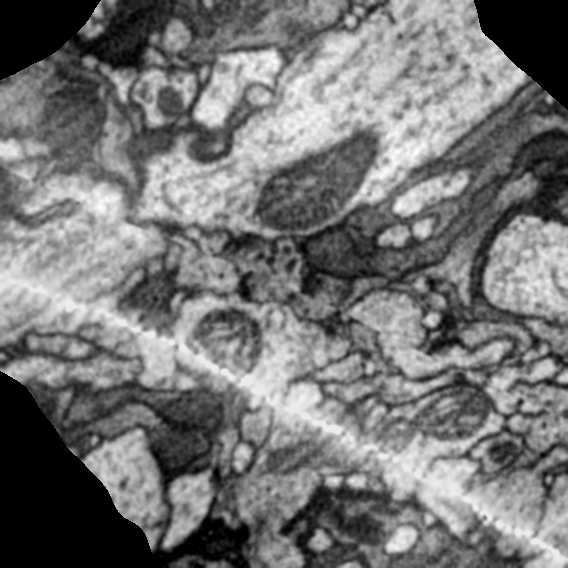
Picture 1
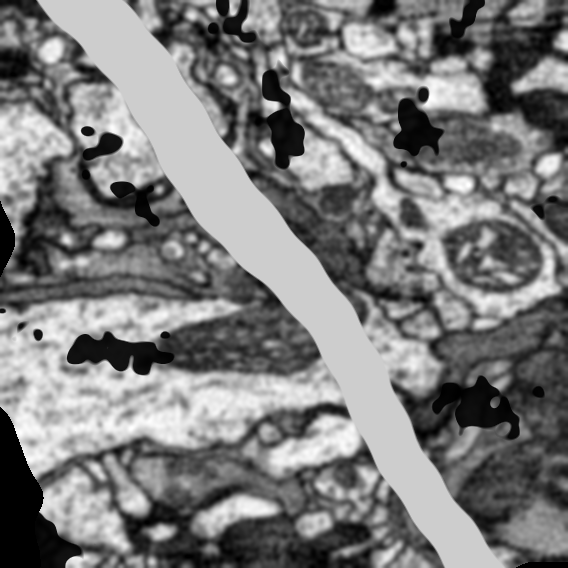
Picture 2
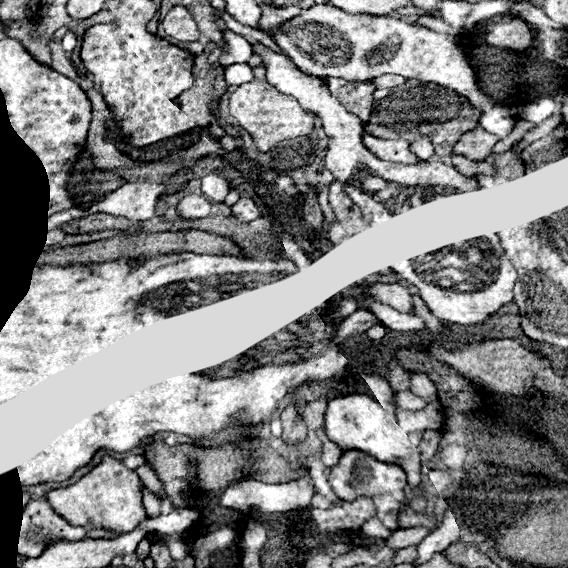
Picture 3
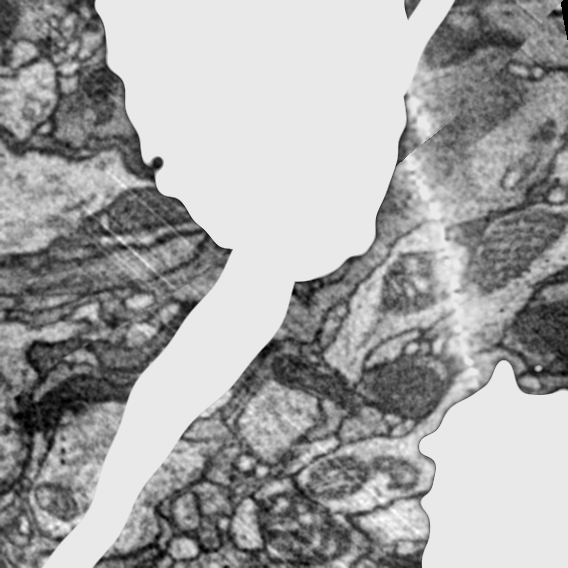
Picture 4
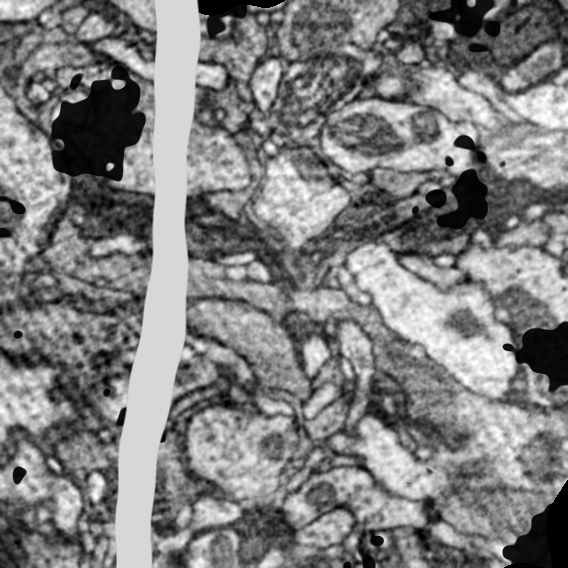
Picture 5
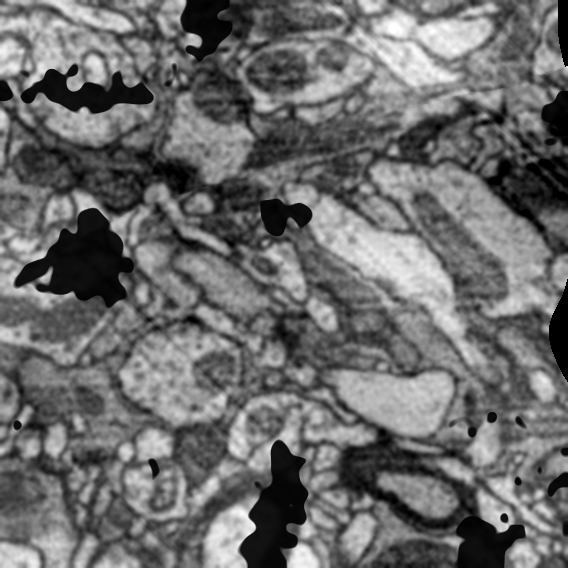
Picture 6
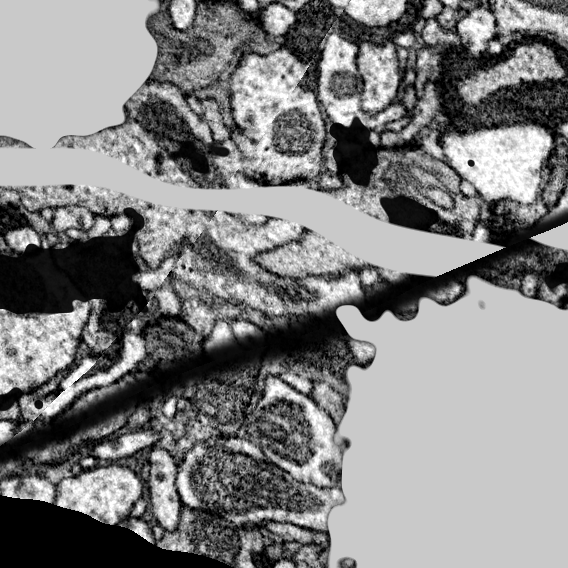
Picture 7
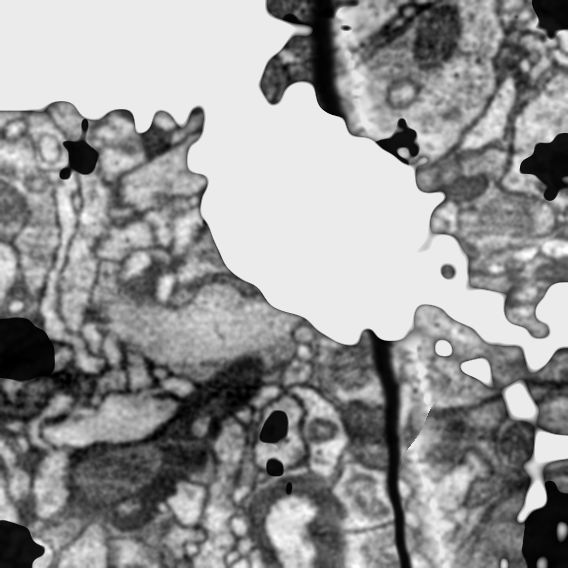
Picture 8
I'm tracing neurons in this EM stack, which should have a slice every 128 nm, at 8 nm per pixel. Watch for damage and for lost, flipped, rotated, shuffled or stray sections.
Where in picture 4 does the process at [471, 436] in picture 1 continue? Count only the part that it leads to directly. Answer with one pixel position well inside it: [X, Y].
[360, 474]

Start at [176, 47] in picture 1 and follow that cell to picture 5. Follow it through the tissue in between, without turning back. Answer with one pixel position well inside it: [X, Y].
[332, 529]

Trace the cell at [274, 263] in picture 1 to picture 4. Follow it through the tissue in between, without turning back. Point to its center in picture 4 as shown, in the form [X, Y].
[331, 324]

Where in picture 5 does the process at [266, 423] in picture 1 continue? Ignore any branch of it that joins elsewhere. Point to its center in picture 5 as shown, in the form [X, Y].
[534, 235]

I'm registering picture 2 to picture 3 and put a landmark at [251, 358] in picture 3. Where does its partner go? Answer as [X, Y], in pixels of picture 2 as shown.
[223, 359]

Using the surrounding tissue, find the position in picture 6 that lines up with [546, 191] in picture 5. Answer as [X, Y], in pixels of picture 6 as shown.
[465, 112]

